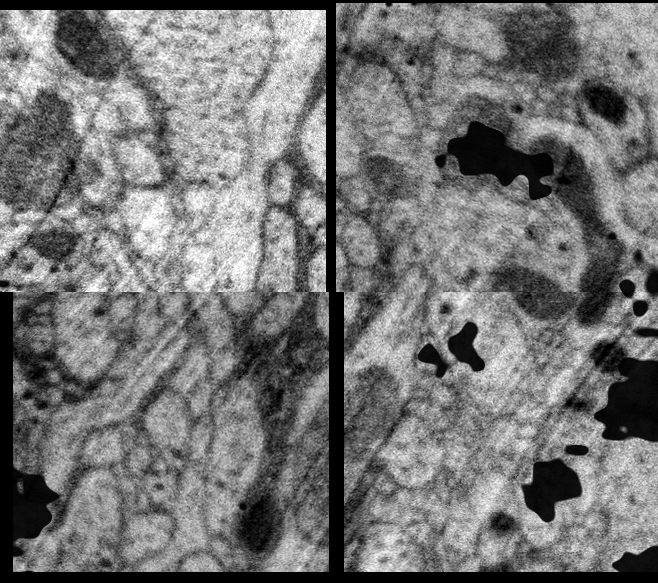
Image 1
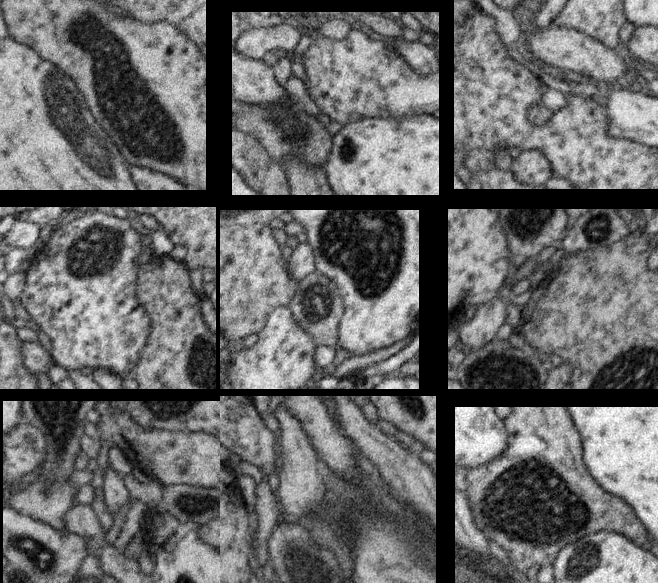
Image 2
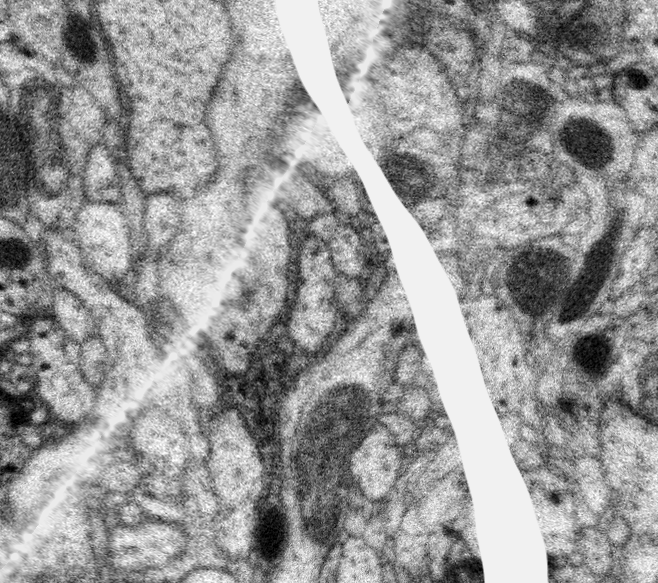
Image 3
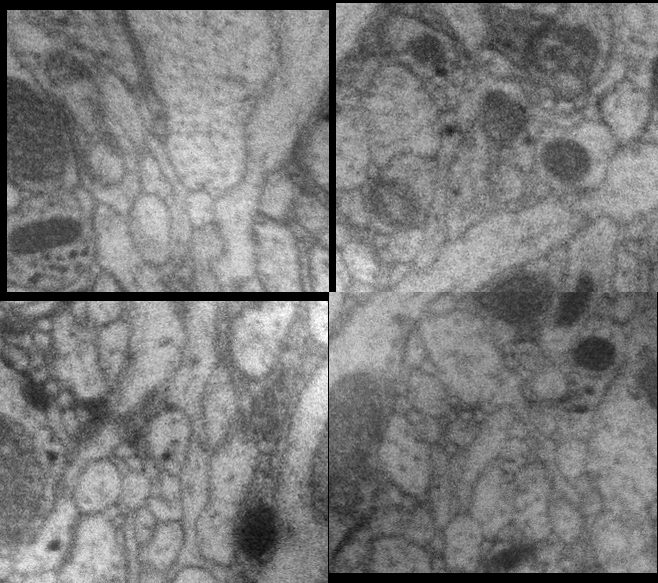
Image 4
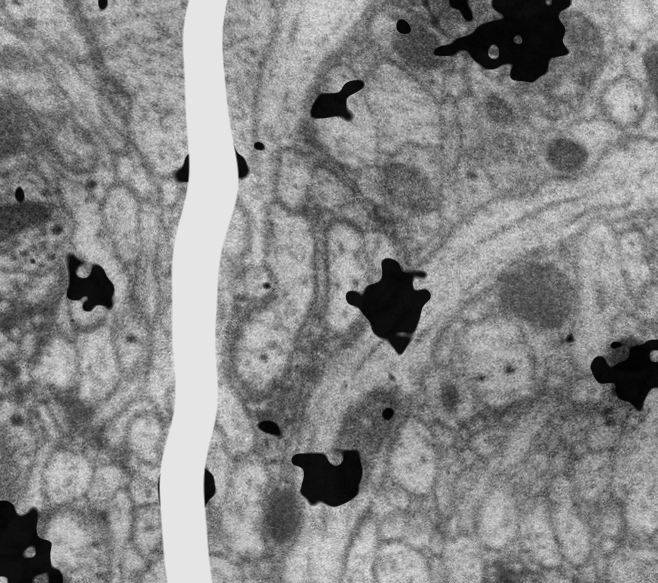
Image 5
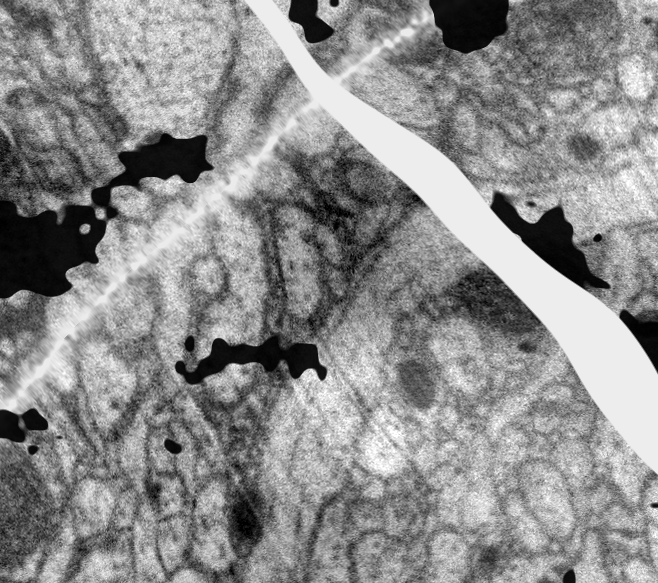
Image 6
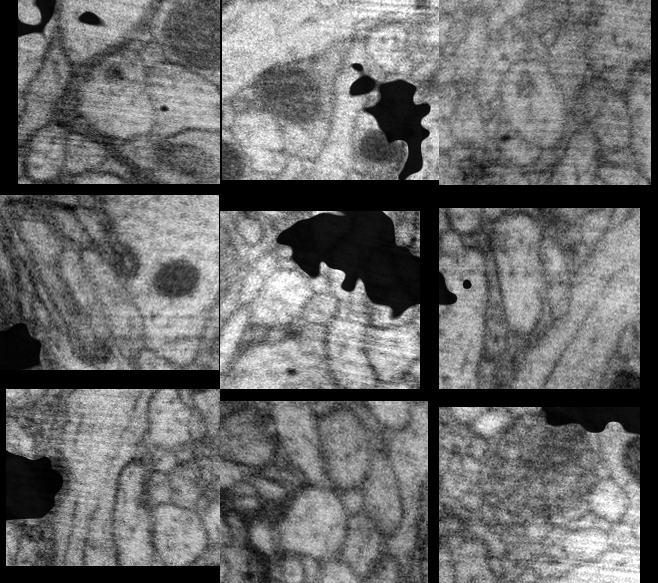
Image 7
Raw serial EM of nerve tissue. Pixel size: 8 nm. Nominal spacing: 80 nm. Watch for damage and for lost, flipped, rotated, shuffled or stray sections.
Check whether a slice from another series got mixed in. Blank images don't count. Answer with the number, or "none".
2

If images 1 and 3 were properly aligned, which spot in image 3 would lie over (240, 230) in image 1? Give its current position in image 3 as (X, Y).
(216, 241)

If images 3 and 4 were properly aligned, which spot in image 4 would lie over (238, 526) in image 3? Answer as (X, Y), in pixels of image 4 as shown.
(221, 523)

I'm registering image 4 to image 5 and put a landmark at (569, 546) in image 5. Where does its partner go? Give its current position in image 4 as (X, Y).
(558, 518)

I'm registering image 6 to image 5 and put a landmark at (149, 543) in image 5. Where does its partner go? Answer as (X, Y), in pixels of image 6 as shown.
(168, 562)

